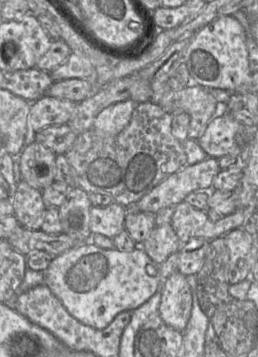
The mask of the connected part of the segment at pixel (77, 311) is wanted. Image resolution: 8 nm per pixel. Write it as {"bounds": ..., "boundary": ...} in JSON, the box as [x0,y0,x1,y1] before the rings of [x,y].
{"bounds":[43,244,161,329],"boundary":[[[83,244],[54,256],[43,272],[44,284],[81,323],[95,329],[106,328],[122,311],[133,311],[161,287],[160,265],[140,247],[131,251],[102,249]]]}

